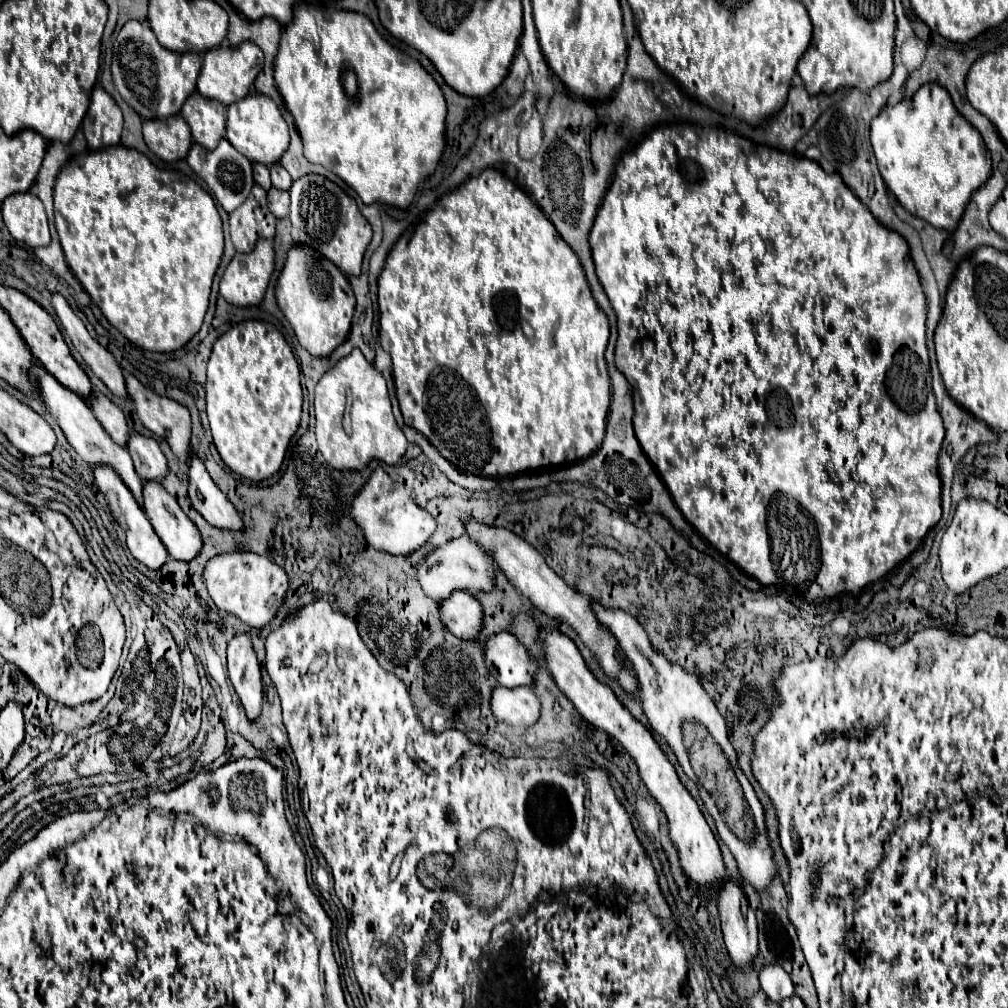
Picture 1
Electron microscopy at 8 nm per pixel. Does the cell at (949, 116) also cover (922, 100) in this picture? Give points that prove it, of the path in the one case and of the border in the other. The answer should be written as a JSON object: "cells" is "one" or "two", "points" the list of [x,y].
{"cells":"one","points":[[944,115]]}

